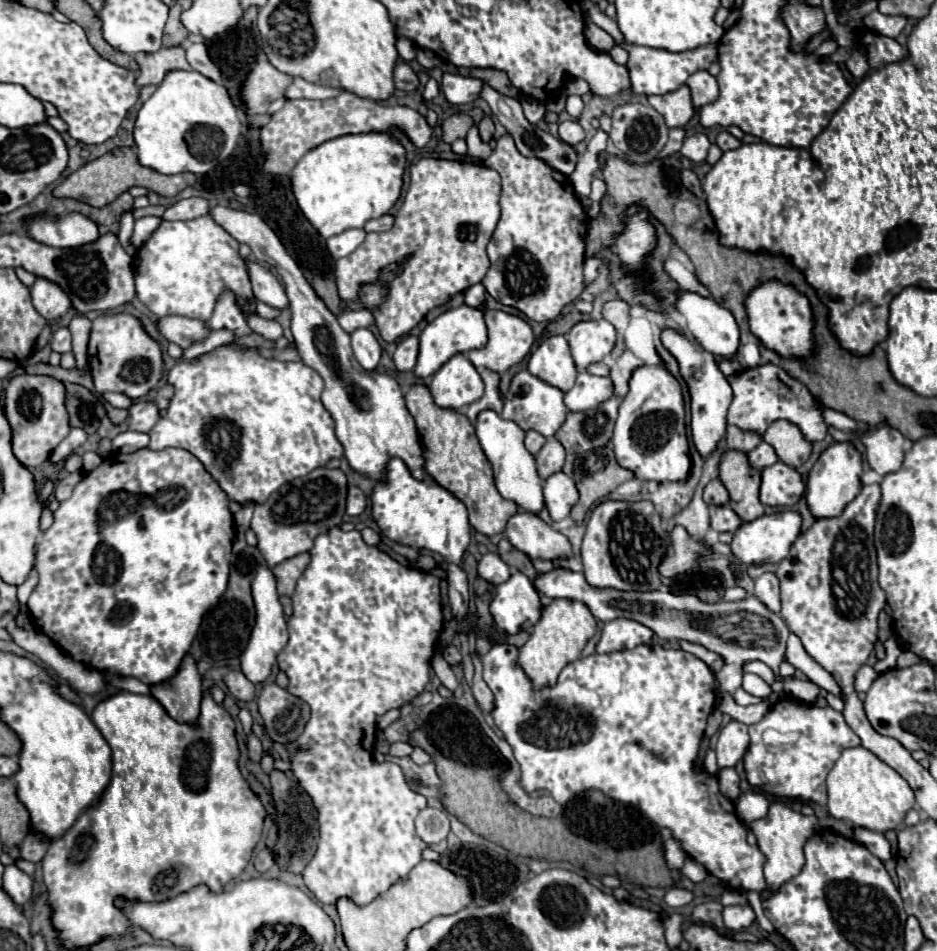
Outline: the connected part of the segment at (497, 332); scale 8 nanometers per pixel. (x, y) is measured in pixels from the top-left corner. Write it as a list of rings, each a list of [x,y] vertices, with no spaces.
[[[483,308],[485,312],[485,322],[487,322],[487,328],[489,328],[489,342],[485,344],[485,348],[479,348],[479,350],[469,350],[467,352],[467,358],[473,362],[475,368],[483,366],[483,368],[489,368],[493,372],[505,372],[509,370],[511,366],[519,364],[531,350],[533,342],[535,342],[535,336],[533,336],[533,328],[527,320],[523,320],[521,316],[515,316],[515,314],[507,314],[507,312],[495,312],[495,310],[487,310]]]

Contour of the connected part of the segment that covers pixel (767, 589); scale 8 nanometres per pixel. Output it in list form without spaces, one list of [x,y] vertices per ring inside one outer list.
[[[767,572],[755,580],[755,596],[775,614],[781,612],[781,598],[779,598],[779,580],[775,574]]]

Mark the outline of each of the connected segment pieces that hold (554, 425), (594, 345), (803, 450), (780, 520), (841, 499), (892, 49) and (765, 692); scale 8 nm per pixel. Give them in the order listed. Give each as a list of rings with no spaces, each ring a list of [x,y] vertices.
[[[521,370],[511,380],[501,416],[505,420],[515,422],[523,430],[537,430],[545,438],[551,438],[561,428],[561,424],[567,416],[567,408],[563,404],[563,392],[559,388],[555,388],[555,386],[543,382],[541,378],[533,376],[529,370]]]
[[[607,320],[579,322],[567,334],[573,360],[579,370],[601,362],[615,346],[615,328]]]
[[[777,420],[775,424],[771,424],[763,438],[775,448],[779,460],[791,464],[793,468],[799,468],[809,458],[813,448],[813,444],[805,440],[799,426],[789,420]]]
[[[785,510],[785,512],[775,512],[769,516],[761,516],[753,522],[741,524],[737,528],[737,532],[733,534],[731,540],[731,552],[733,556],[741,562],[741,564],[779,564],[783,560],[783,556],[787,556],[791,544],[795,542],[795,538],[801,532],[801,516],[793,510]]]
[[[833,444],[813,464],[807,478],[807,506],[815,518],[835,518],[861,490],[861,454],[853,444]]]
[[[871,32],[863,34],[863,42],[867,44],[867,54],[869,54],[869,62],[873,68],[879,68],[881,64],[887,64],[887,62],[895,62],[895,60],[901,60],[903,56],[907,56],[907,50],[905,46],[901,46],[897,40],[893,38],[885,38],[885,36],[879,36],[877,34],[877,46],[873,44],[875,36]]]
[[[745,674],[743,676],[743,688],[749,694],[753,694],[753,696],[757,696],[761,700],[769,700],[769,696],[771,696],[771,686],[765,680],[761,680],[759,676],[755,676],[755,674]]]

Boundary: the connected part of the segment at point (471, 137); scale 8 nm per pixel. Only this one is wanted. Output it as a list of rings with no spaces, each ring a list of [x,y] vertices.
[[[473,126],[473,128],[469,130],[469,134],[467,134],[467,146],[469,146],[467,156],[477,158],[477,160],[487,160],[487,156],[491,154],[489,144],[485,144],[485,142],[479,138],[479,130],[477,130],[477,126]]]

